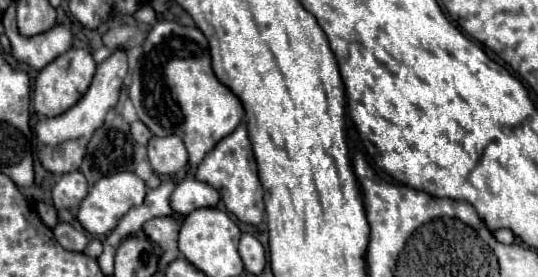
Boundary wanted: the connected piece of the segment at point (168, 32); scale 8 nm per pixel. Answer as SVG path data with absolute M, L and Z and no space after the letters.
M159 19L143 43L143 55L139 57L139 65L131 79L129 99L135 105L139 119L153 135L179 135L189 151L189 171L171 193L173 213L189 215L197 207L215 207L221 199L219 191L209 183L197 181L195 171L213 145L217 145L221 137L233 133L233 129L241 123L243 105L229 87L217 81L211 69L205 35L197 27L183 27L177 21Z

